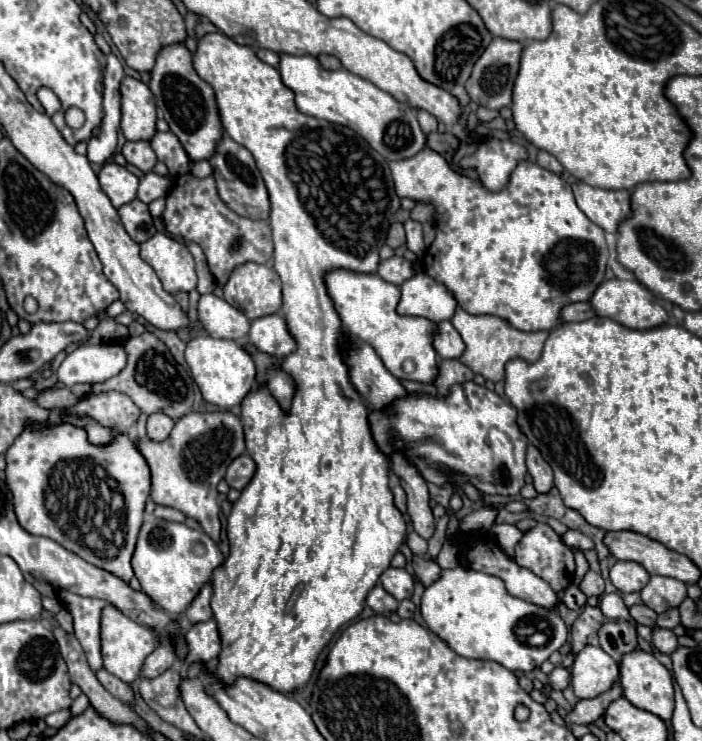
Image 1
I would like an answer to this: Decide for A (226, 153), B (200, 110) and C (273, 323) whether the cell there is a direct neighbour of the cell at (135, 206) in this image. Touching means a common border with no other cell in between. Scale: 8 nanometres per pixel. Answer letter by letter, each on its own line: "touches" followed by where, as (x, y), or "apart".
A: apart
B: apart
C: apart

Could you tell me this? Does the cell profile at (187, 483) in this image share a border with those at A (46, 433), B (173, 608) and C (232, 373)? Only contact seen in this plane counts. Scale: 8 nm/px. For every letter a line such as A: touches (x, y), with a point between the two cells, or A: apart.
A: touches (147, 464)
B: touches (209, 536)
C: touches (222, 409)

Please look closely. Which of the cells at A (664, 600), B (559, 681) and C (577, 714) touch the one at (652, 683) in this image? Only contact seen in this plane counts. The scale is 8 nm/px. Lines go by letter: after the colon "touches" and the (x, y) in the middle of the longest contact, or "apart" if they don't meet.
A: apart
B: apart
C: touches (621, 688)

